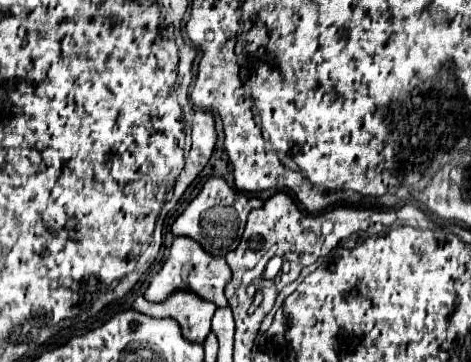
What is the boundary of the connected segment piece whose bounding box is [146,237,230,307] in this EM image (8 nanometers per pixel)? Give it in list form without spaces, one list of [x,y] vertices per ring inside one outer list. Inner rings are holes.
[[[174,237],[172,247],[170,247],[170,257],[166,259],[162,271],[148,285],[146,297],[150,301],[164,301],[164,297],[168,297],[168,293],[172,293],[176,289],[188,289],[208,301],[214,301],[218,307],[224,307],[228,303],[228,299],[224,295],[224,285],[226,285],[228,277],[230,277],[230,269],[222,255],[218,257],[218,255],[208,253],[192,237]]]

